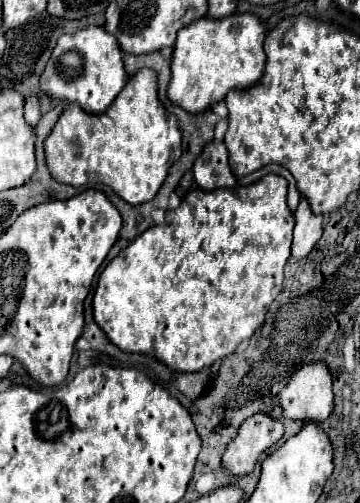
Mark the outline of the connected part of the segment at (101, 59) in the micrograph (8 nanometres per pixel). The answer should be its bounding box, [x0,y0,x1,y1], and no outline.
[41,25,127,113]

